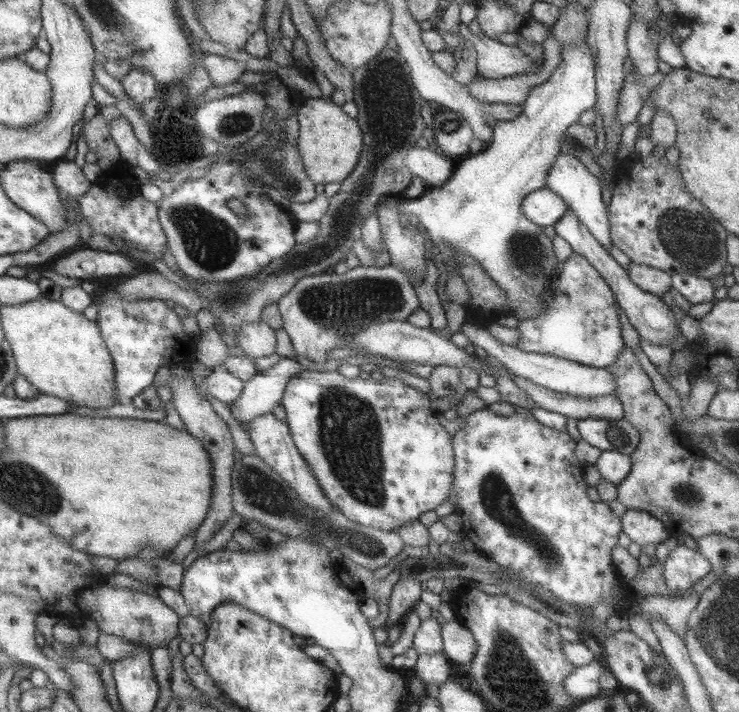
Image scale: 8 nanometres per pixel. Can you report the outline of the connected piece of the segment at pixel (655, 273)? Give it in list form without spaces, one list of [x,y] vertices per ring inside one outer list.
[[[630,262],[626,271],[629,280],[633,281],[637,288],[659,298],[672,288],[671,276],[658,268]]]

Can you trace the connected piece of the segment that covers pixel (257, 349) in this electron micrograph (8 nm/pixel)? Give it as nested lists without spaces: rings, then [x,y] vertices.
[[[259,320],[256,323],[241,323],[239,329],[235,331],[237,342],[235,346],[243,350],[243,354],[252,359],[269,356],[275,352],[275,334],[274,330]]]

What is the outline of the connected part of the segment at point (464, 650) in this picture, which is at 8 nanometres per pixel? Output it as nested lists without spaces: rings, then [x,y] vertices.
[[[441,621],[442,653],[452,662],[467,664],[473,658],[475,641],[459,621]]]

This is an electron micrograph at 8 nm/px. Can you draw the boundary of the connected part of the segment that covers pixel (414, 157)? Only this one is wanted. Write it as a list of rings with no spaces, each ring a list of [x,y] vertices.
[[[417,145],[409,147],[403,162],[413,176],[419,176],[425,181],[425,190],[443,185],[455,167],[452,159]]]

